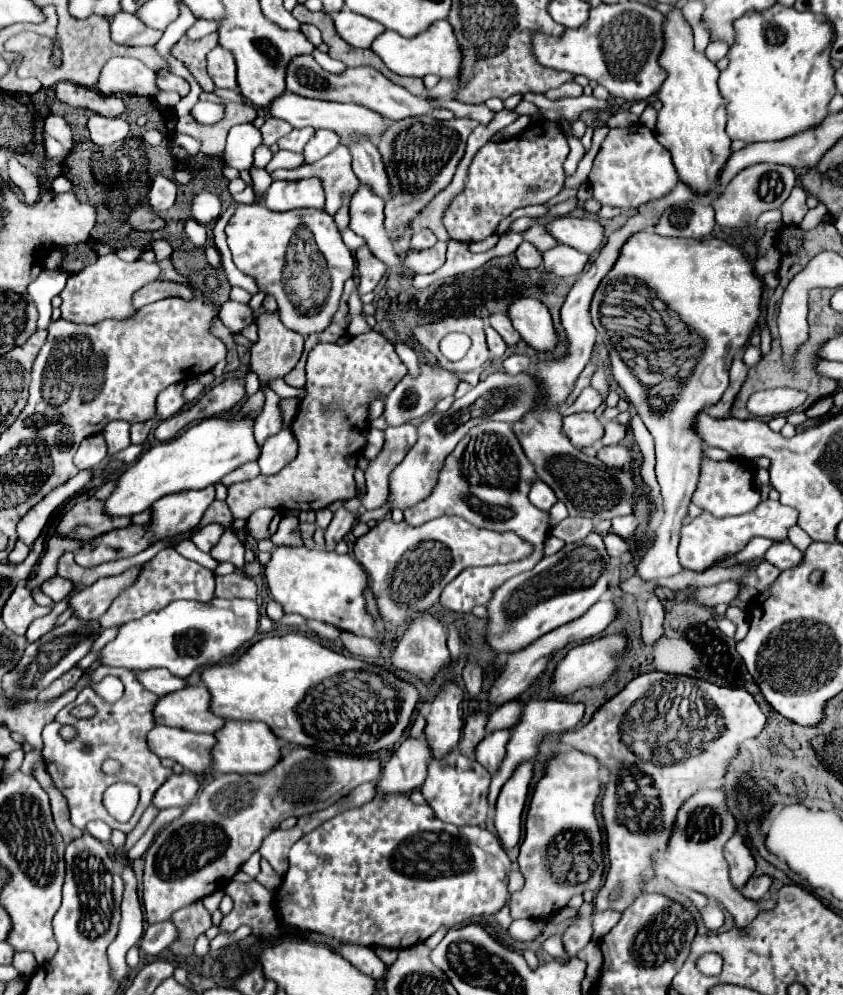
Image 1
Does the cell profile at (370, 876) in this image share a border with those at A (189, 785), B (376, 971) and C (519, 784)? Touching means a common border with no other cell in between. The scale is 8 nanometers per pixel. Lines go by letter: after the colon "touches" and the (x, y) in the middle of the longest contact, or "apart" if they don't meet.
A: apart
B: touches (359, 944)
C: touches (500, 839)

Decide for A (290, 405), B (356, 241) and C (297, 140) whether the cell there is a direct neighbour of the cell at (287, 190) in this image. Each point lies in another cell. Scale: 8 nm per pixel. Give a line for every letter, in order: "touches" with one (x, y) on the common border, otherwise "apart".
A: apart
B: apart
C: apart

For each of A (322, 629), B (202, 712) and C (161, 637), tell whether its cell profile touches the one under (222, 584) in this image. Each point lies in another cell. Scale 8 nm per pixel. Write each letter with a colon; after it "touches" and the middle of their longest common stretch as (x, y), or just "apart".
A: apart
B: apart
C: touches (234, 598)

